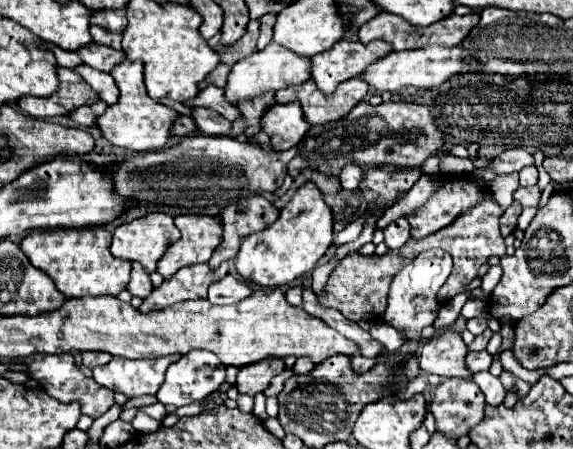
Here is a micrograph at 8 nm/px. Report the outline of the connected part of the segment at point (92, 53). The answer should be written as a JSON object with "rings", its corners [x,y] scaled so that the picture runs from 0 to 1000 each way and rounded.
{"rings":[[[155,100],[155,109],[141,109],[138,127],[162,154],[173,154],[180,163],[194,163],[194,154],[208,140],[218,136],[218,118],[204,114],[197,105],[180,105],[180,100]]]}

